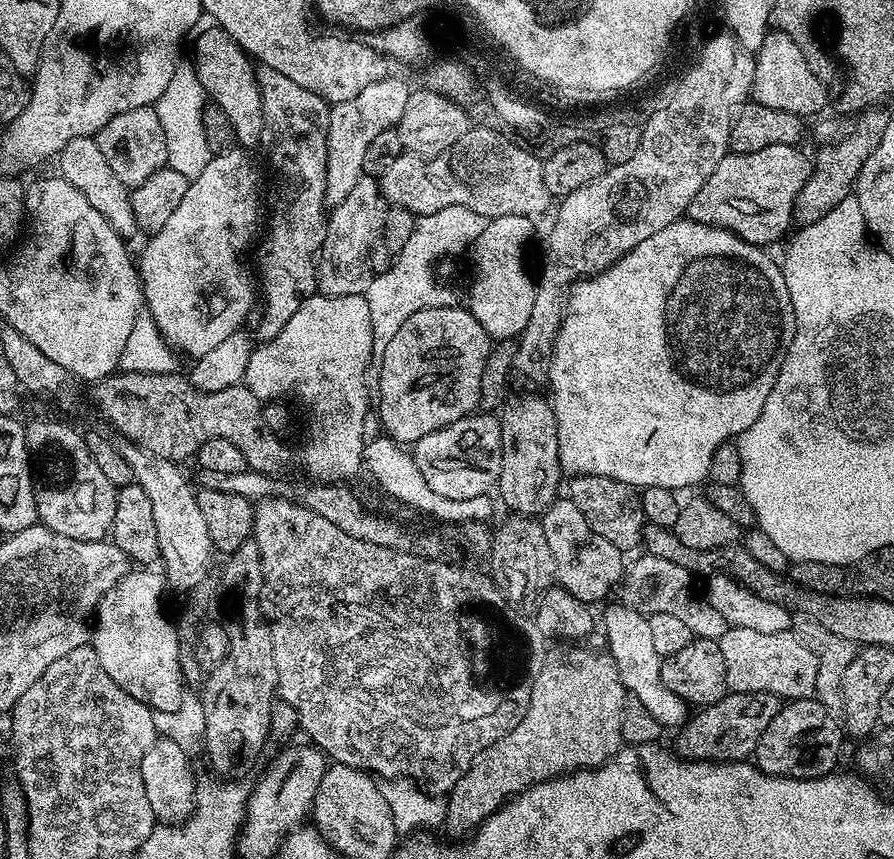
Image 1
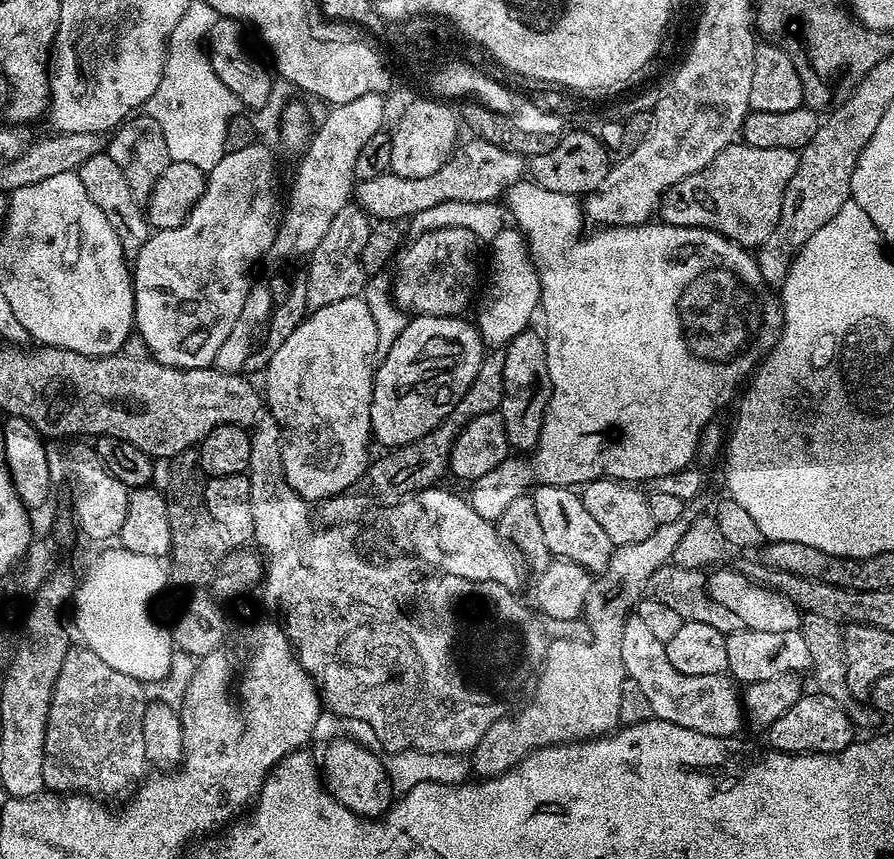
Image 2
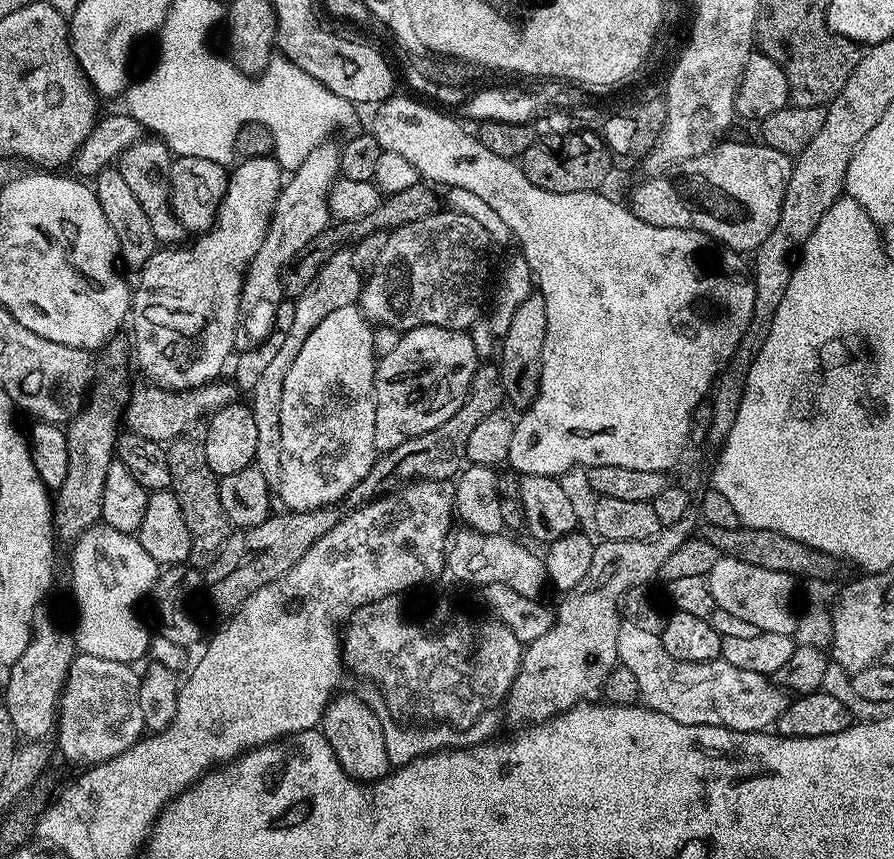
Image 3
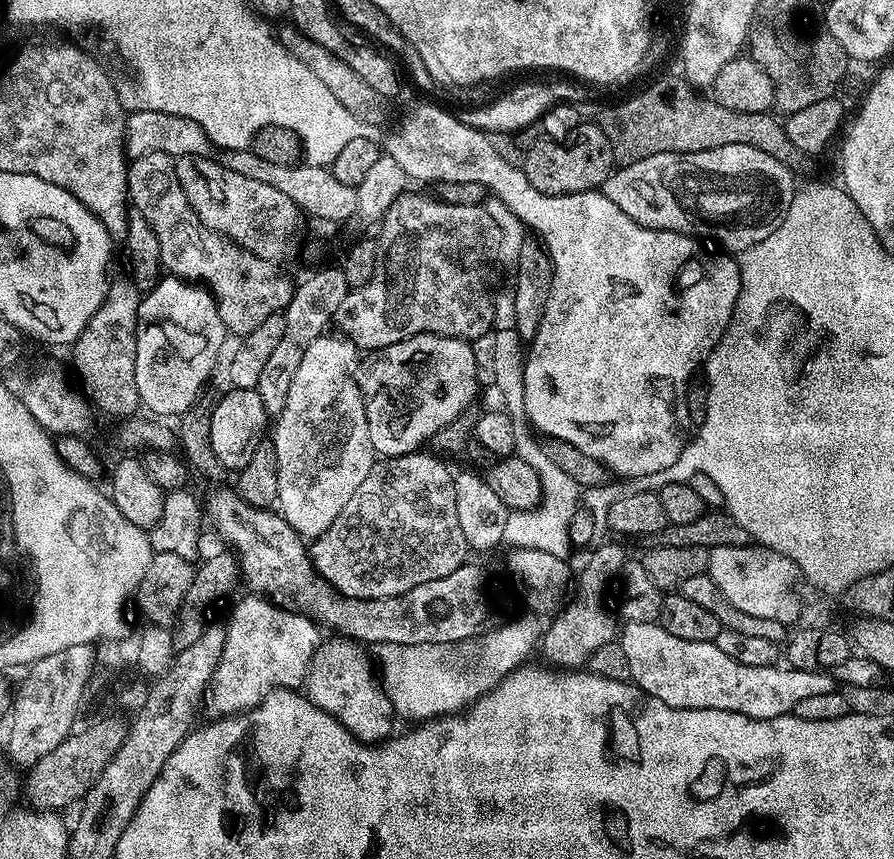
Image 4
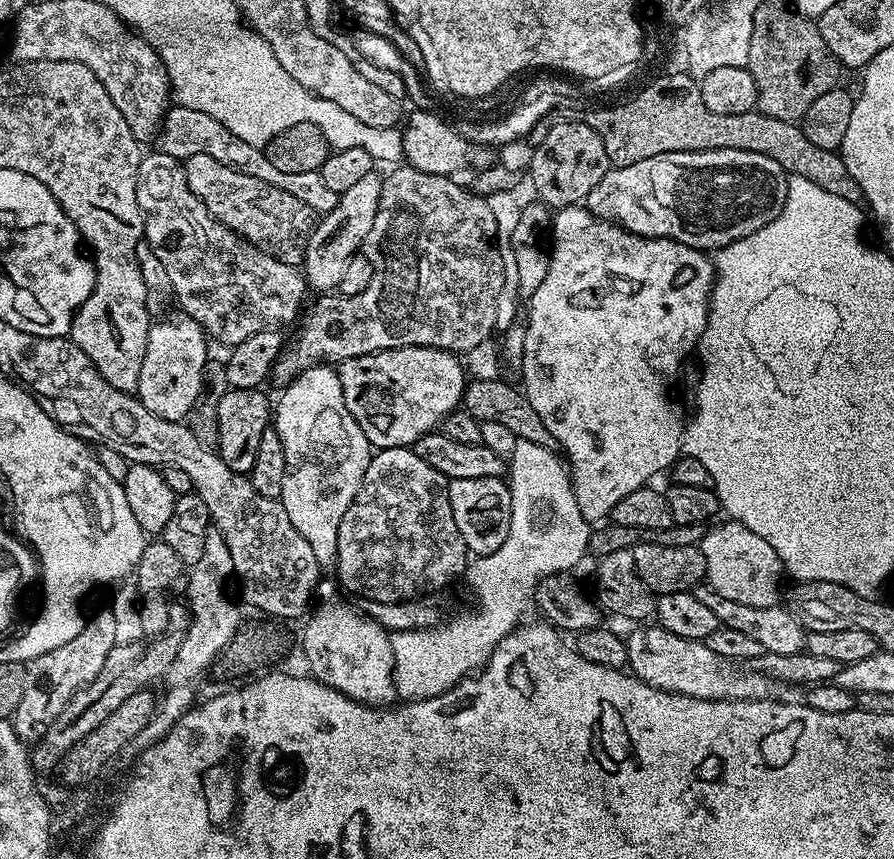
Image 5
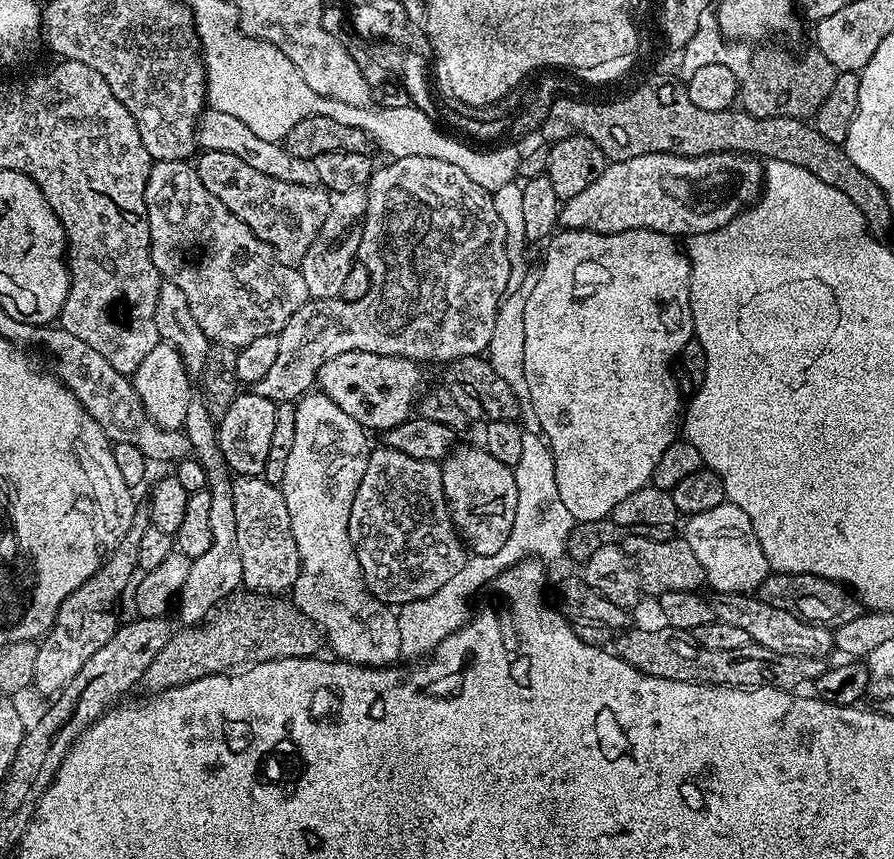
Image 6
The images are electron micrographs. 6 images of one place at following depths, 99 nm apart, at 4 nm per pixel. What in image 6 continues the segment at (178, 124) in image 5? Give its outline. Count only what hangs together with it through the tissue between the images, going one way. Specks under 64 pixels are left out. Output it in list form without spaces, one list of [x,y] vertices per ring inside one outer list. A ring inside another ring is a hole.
[[[213,107],[201,112],[196,138],[203,151],[234,154],[234,158],[242,158],[242,162],[254,166],[254,170],[262,170],[262,174],[270,174],[270,178],[282,178],[282,182],[294,182],[295,184],[320,184],[318,170],[314,170],[311,160],[295,157],[287,151],[283,143],[258,138],[258,134],[254,134],[254,130],[246,126],[246,122],[234,118],[234,114],[226,114]]]

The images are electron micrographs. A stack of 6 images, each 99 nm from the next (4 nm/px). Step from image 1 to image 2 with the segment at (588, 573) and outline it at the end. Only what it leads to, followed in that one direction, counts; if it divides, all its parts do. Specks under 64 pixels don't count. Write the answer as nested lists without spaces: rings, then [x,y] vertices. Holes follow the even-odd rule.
[[[544,482],[541,488],[531,489],[530,495],[534,510],[538,510],[538,522],[542,522],[542,535],[546,537],[546,546],[553,557],[572,560],[591,574],[606,570],[614,545],[610,538],[606,538],[602,526],[598,526],[597,520],[586,511],[586,506],[582,506],[579,491]]]

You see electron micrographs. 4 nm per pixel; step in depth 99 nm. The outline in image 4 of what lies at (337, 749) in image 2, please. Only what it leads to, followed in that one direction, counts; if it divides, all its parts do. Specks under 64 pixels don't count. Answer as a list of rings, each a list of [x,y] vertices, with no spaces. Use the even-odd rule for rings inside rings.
[[[337,638],[338,640],[332,640],[329,642],[321,643],[320,647],[316,649],[316,657],[312,659],[312,667],[308,673],[308,678],[306,681],[306,695],[312,703],[317,704],[317,706],[322,709],[326,714],[330,714],[334,719],[336,719],[342,727],[347,730],[347,732],[356,737],[357,740],[372,746],[377,742],[383,742],[393,735],[394,729],[392,729],[392,720],[394,721],[394,713],[392,710],[392,703],[390,698],[384,693],[381,681],[378,679],[377,673],[374,671],[373,661],[370,659],[368,661],[368,656],[363,652],[365,650],[359,643],[353,642],[347,638]]]

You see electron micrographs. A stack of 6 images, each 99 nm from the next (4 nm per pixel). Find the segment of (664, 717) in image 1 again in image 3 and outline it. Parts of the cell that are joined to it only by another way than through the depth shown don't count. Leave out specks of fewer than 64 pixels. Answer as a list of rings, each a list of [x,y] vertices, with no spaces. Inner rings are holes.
[[[624,620],[618,630],[618,660],[634,674],[643,703],[656,712],[690,726],[722,726],[739,732],[762,732],[771,729],[786,710],[790,696],[775,679],[738,670],[724,659],[710,662],[682,662],[670,658],[659,636]]]

